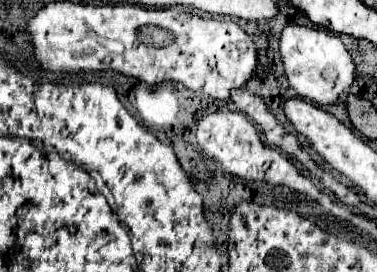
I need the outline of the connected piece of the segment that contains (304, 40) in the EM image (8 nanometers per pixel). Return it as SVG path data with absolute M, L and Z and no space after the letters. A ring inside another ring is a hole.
M288 25L280 37L280 55L292 89L316 105L334 105L356 81L356 65L338 35L324 29Z

